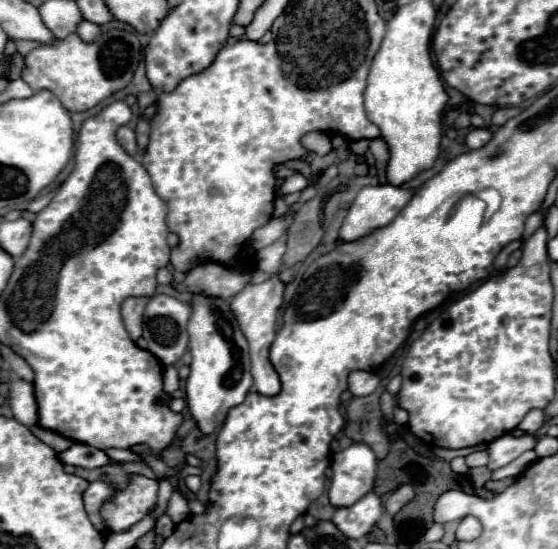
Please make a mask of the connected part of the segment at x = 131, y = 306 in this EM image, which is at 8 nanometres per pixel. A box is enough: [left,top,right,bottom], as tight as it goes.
[122,297,150,341]

